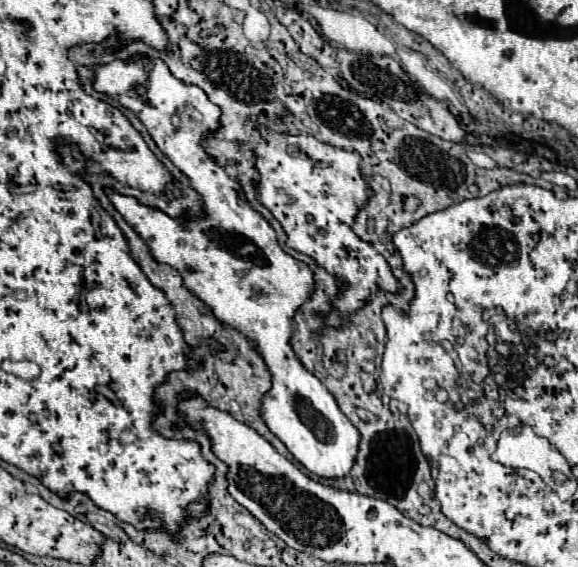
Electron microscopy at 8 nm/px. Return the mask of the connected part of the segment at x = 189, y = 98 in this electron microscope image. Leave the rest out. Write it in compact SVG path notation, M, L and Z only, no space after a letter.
M114 59L108 65L96 67L96 81L94 89L100 93L108 93L112 99L120 101L124 107L134 111L138 119L146 125L148 133L156 141L156 145L168 155L168 159L190 177L192 187L202 195L202 201L206 205L206 219L172 219L166 213L140 205L134 197L118 195L112 189L108 189L108 197L116 211L122 213L126 223L134 227L134 231L148 243L152 255L160 263L172 265L176 271L182 273L184 285L200 297L208 307L212 307L218 321L238 329L240 333L248 335L262 351L266 365L272 371L272 389L262 399L262 417L270 431L288 447L288 451L314 475L324 479L344 479L352 465L356 463L358 445L360 445L360 431L350 423L350 419L340 411L334 395L322 385L322 381L310 373L294 353L290 339L294 335L294 315L296 311L310 299L310 295L316 291L316 281L312 269L296 261L292 255L282 251L278 245L276 231L270 227L270 223L250 207L242 193L242 185L238 179L230 177L226 167L220 165L206 149L204 143L210 135L214 135L220 129L220 107L208 101L206 93L202 89L196 89L194 85L184 85L184 81L176 81L172 73L168 73L168 67L162 59L136 59L136 63L124 63L120 59Z

